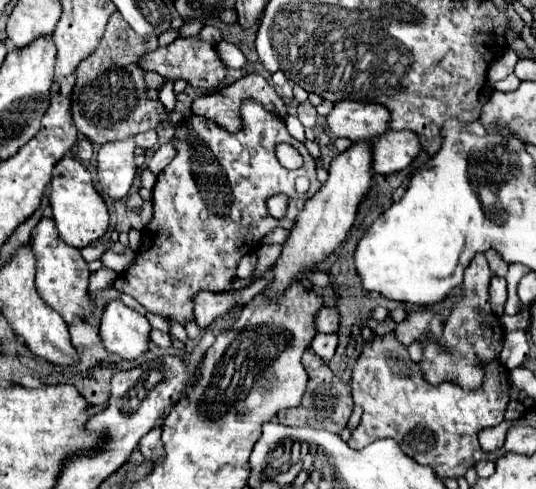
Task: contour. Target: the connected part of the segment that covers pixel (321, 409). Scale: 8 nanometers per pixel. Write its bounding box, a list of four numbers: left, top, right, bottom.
[278,349,354,433]

